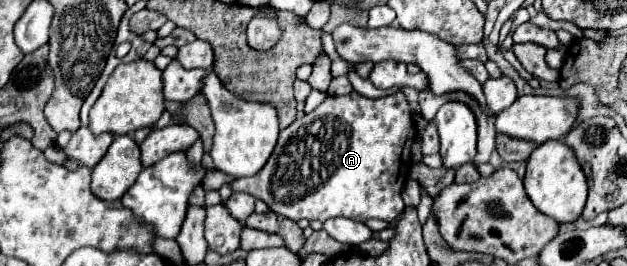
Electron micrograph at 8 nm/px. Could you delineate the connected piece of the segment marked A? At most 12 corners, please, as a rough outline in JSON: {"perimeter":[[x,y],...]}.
{"perimeter":[[405,95],[327,97],[231,183],[287,219],[395,221]]}

